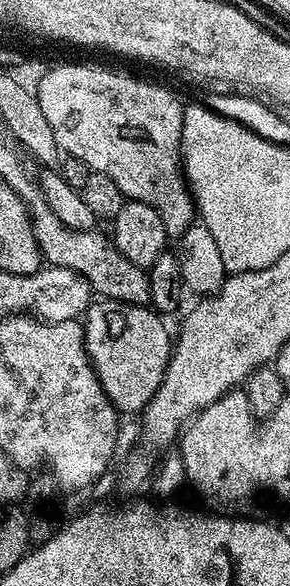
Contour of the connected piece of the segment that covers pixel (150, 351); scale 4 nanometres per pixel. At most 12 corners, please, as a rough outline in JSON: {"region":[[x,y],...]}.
{"region":[[106,298],[85,351],[118,412],[155,397],[173,353],[166,320]]}

